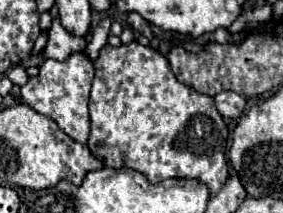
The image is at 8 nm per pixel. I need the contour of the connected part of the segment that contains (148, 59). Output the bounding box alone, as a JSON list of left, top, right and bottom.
[88,43,228,197]

